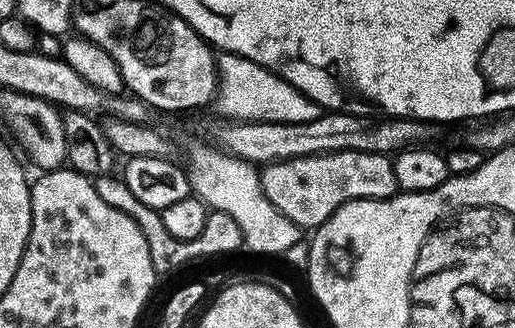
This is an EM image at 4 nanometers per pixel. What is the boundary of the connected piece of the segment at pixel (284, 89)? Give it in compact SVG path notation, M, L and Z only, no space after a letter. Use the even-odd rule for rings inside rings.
M230 53L219 57L219 85L214 106L223 119L240 120L243 124L307 124L316 122L316 118L324 114L319 104L284 78L256 62Z

